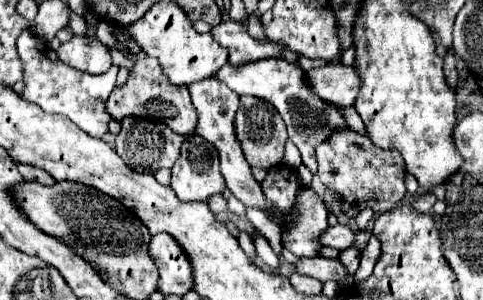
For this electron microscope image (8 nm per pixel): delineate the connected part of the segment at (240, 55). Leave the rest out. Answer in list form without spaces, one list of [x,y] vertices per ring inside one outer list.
[[[223,21],[217,27],[211,29],[213,39],[229,51],[229,63],[231,65],[243,65],[251,63],[255,59],[267,59],[277,57],[285,47],[279,47],[277,43],[259,43],[255,41],[247,29],[239,27],[235,21]]]

